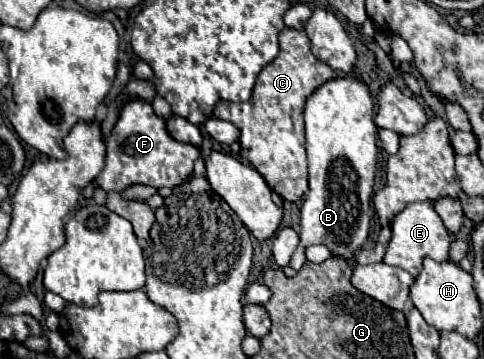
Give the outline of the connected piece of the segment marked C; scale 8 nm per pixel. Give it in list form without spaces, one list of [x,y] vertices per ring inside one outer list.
[[[285,27],[281,31],[281,49],[275,61],[263,67],[257,77],[253,97],[245,103],[219,101],[213,115],[239,127],[241,149],[249,163],[263,175],[267,185],[285,201],[301,199],[307,187],[307,151],[303,107],[307,97],[325,81],[337,77],[335,71],[311,53],[305,31]]]

